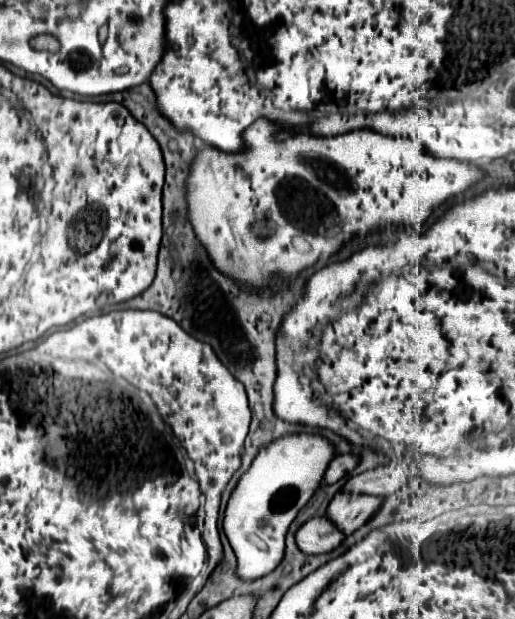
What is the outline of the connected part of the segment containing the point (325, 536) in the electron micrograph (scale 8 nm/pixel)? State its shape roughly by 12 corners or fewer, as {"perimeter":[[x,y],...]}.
{"perimeter":[[308,520],[296,546],[308,556],[334,550],[344,536],[326,520]]}

